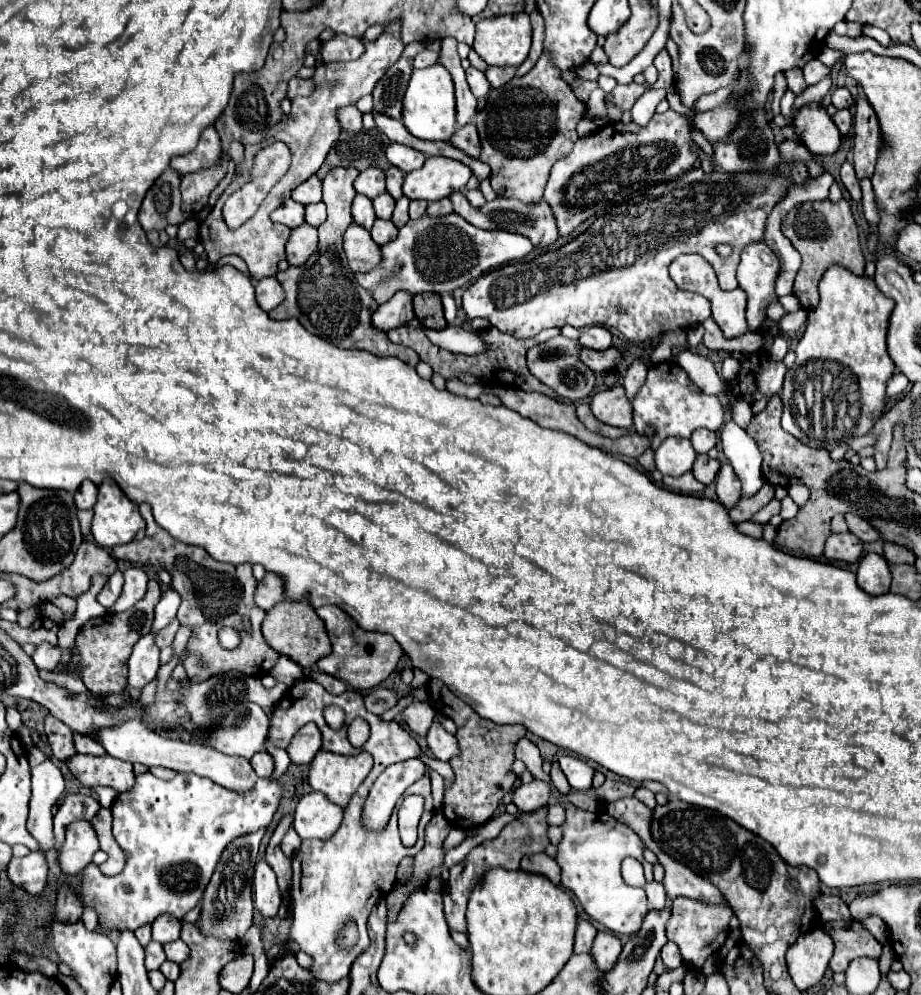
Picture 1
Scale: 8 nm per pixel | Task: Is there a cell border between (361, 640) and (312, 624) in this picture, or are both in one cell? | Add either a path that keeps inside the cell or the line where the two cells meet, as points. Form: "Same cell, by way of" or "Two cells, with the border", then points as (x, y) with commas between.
Two cells, with the border (315, 609), (318, 617), (324, 621), (331, 641), (331, 653), (322, 657), (315, 666)

